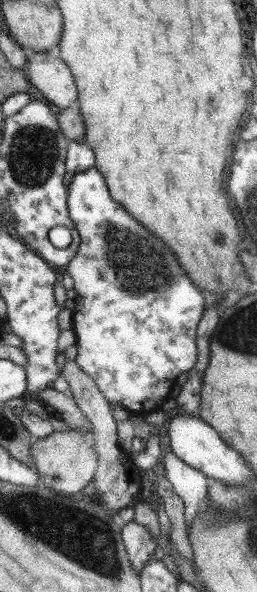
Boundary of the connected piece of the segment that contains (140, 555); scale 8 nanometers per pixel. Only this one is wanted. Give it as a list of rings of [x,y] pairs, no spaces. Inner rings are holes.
[[[133,521],[125,524],[124,539],[129,561],[133,563],[133,567],[139,573],[155,553],[157,541],[147,527]]]

